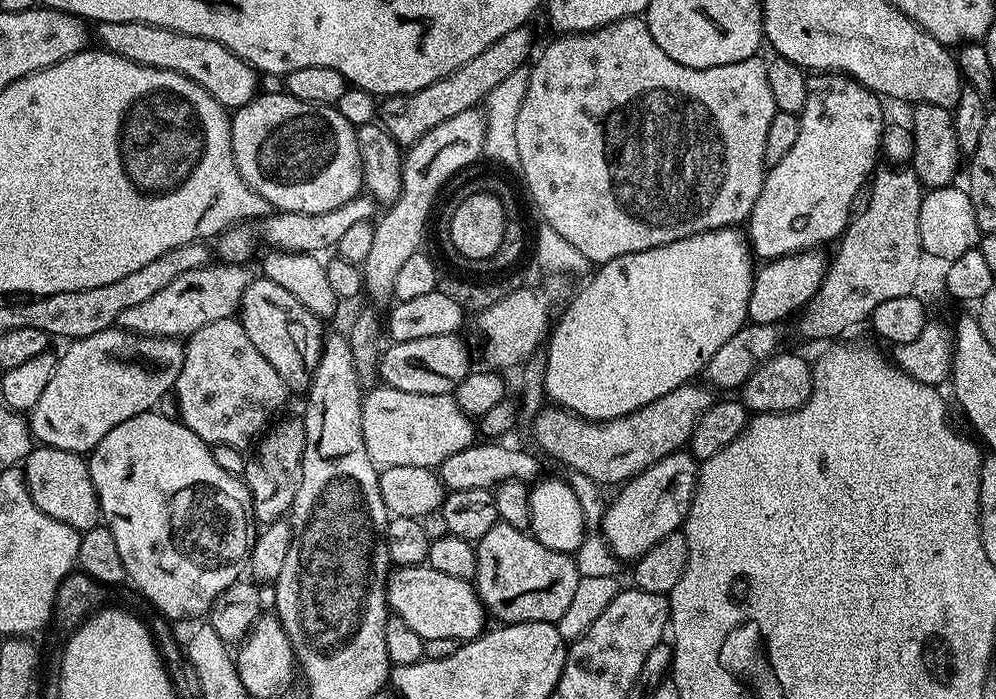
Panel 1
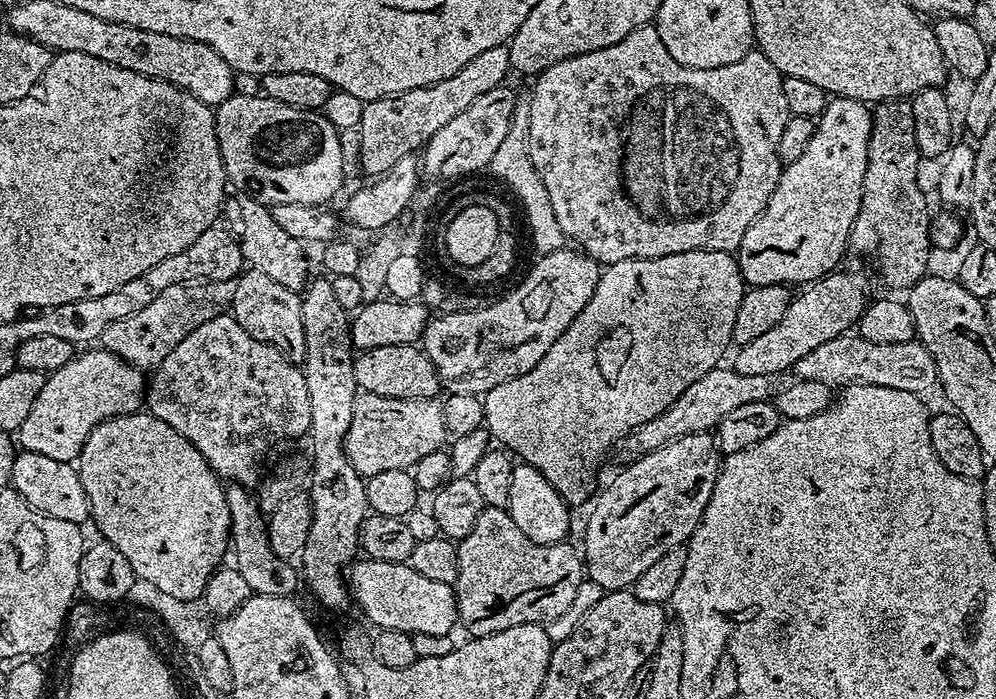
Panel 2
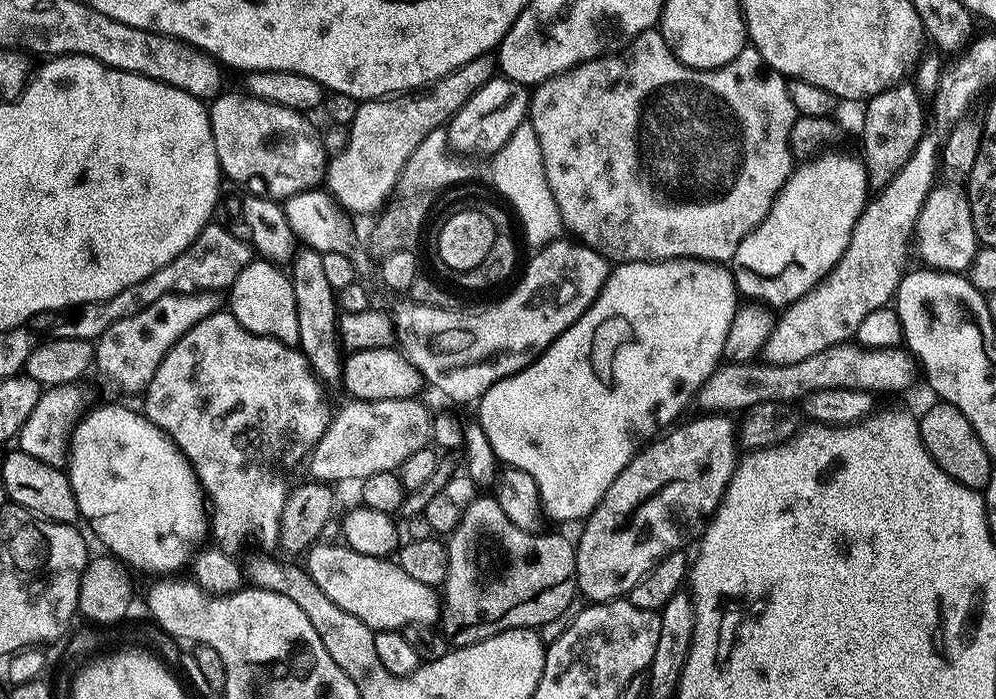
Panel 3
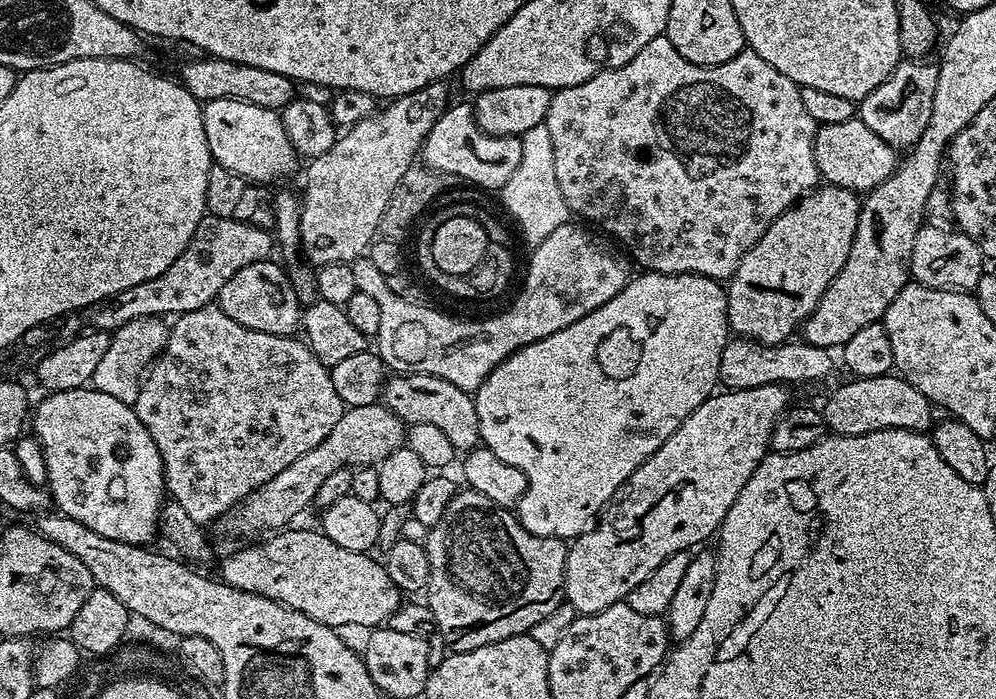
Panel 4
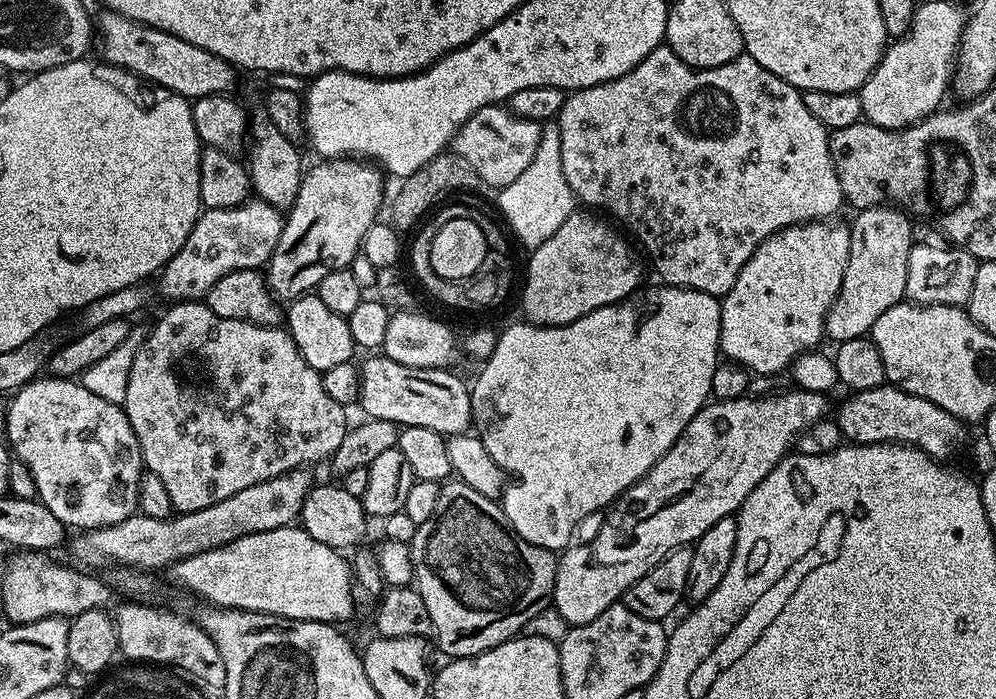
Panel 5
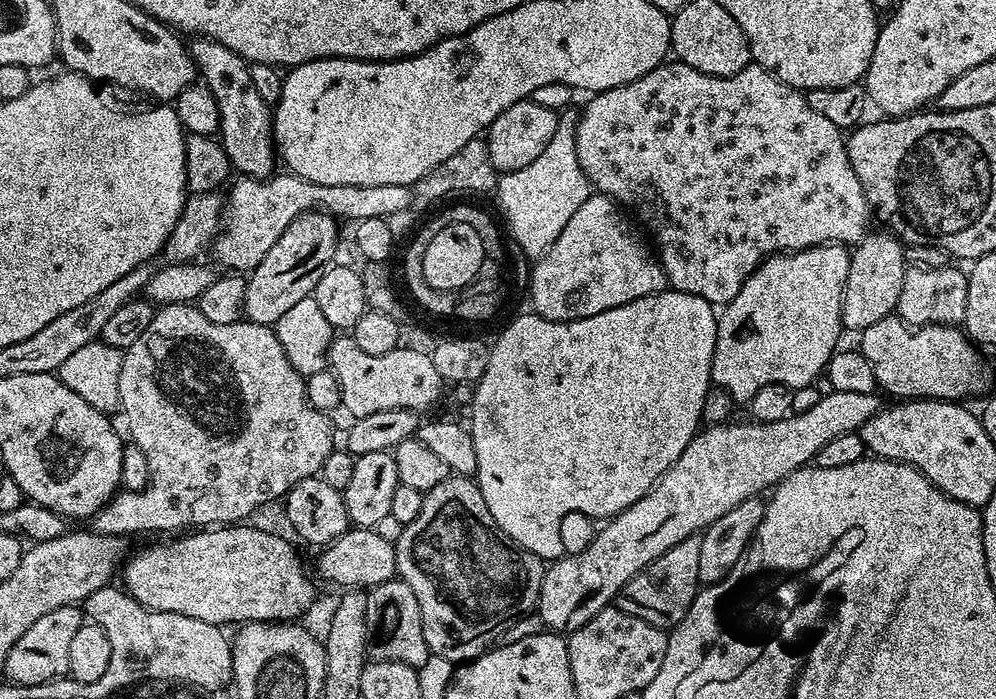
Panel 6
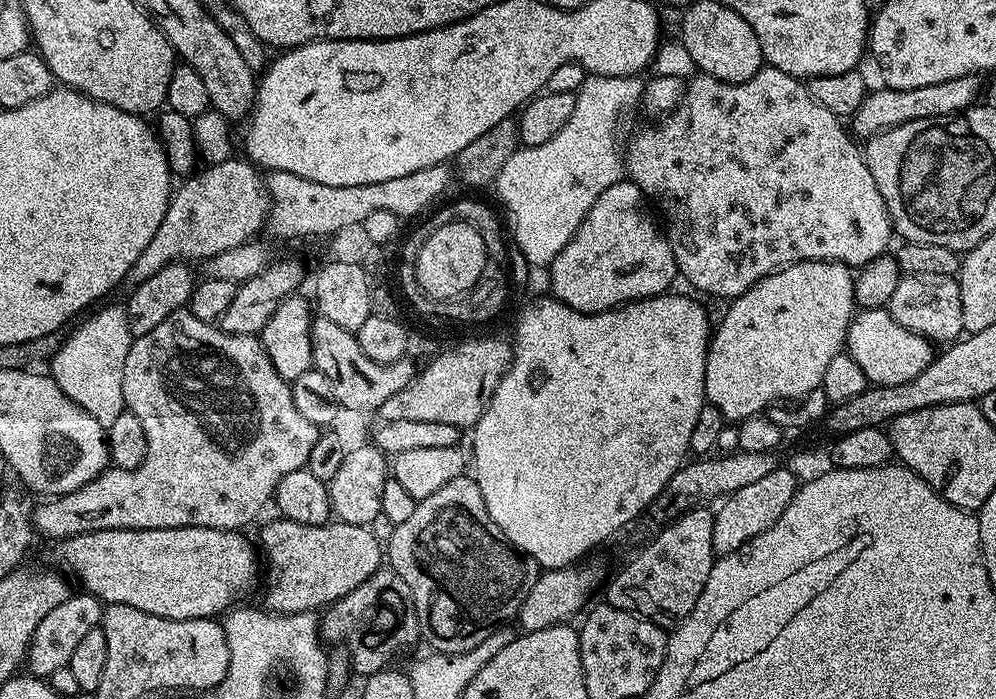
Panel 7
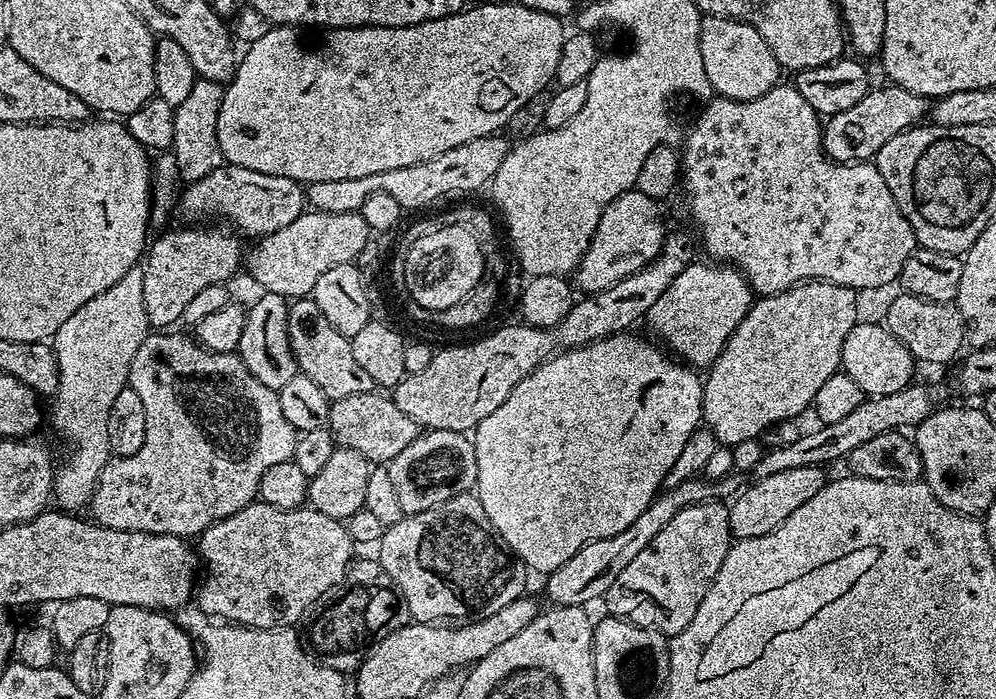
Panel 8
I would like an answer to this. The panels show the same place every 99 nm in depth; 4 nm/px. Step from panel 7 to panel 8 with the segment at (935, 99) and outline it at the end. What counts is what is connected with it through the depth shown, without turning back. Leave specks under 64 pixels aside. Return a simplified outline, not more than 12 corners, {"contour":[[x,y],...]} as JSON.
{"contour":[[873,87],[827,117],[824,152],[871,161],[929,115],[929,97]]}

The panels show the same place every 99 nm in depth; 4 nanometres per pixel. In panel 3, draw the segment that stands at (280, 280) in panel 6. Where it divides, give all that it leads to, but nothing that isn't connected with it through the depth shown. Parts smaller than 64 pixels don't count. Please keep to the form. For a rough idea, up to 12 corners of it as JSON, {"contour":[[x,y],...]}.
{"contour":[[482,54],[433,84],[357,103],[326,188],[384,208],[410,154],[488,80]]}

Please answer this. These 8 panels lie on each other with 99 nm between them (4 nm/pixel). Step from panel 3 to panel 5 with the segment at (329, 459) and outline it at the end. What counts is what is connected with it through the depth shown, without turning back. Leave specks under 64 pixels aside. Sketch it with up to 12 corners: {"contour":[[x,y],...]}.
{"contour":[[295,468],[167,518],[81,531],[80,566],[175,566],[289,527],[314,486]]}

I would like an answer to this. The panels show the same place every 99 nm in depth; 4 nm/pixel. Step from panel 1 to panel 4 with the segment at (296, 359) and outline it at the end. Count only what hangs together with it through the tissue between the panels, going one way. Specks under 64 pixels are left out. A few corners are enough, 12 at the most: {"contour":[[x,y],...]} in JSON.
{"contour":[[283,263],[242,266],[218,307],[250,330],[292,336],[302,305]]}

